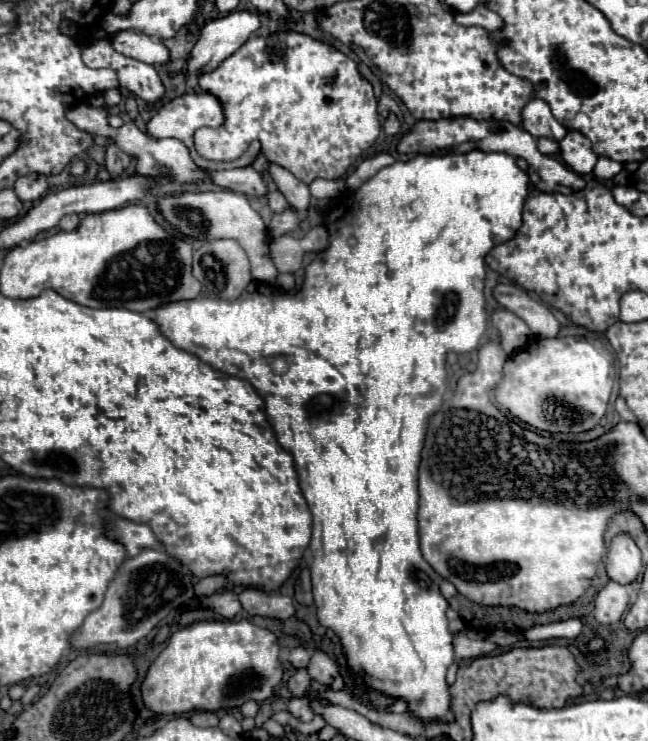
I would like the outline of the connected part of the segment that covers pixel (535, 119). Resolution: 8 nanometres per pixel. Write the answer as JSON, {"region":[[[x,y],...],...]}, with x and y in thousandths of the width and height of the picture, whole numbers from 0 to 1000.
{"region":[[[819,134],[813,144],[807,144],[807,166],[804,171],[816,177],[823,185],[847,185],[866,190],[875,174],[853,158],[847,142],[838,134]]]}

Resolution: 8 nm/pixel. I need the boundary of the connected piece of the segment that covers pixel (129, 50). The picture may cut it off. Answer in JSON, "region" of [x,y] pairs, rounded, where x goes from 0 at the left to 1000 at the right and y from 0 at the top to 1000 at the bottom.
{"region":[[[184,42],[184,47],[168,50],[171,63],[187,74],[215,80],[230,88],[252,88],[261,82],[261,69],[248,55],[233,53],[230,47],[208,45],[208,42]]]}

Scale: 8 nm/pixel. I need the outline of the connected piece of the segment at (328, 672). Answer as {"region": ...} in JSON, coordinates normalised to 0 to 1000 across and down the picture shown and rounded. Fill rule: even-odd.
{"region":[[[486,879],[486,881],[483,881],[474,906],[477,906],[480,916],[489,919],[489,922],[495,922],[495,924],[508,924],[508,922],[523,911],[520,897],[517,897],[517,895],[508,889],[508,884],[502,884],[498,879]]]}

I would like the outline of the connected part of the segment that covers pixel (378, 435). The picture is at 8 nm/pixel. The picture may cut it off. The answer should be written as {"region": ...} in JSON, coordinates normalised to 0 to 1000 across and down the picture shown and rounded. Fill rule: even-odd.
{"region":[[[727,204],[718,209],[640,209],[631,217],[610,217],[600,225],[591,225],[579,239],[563,244],[545,263],[529,269],[505,293],[502,304],[508,312],[508,333],[498,336],[489,350],[474,360],[471,382],[461,395],[427,395],[421,387],[409,382],[387,382],[384,390],[363,406],[347,404],[285,404],[282,409],[258,409],[258,414],[245,414],[236,420],[239,436],[245,436],[245,447],[270,463],[270,468],[285,471],[304,479],[310,487],[323,490],[335,501],[350,506],[363,506],[369,511],[384,514],[394,528],[409,541],[412,568],[418,571],[434,603],[449,611],[455,636],[461,644],[465,665],[477,682],[483,695],[483,722],[477,741],[483,746],[480,760],[480,781],[483,781],[483,806],[489,819],[489,835],[498,846],[517,852],[526,862],[532,887],[539,900],[557,911],[566,927],[585,933],[588,938],[619,943],[628,949],[628,962],[640,965],[647,973],[665,976],[699,976],[702,965],[696,960],[696,935],[687,919],[690,903],[699,895],[699,854],[690,849],[690,811],[677,800],[681,779],[665,768],[665,762],[653,754],[647,741],[647,719],[644,719],[644,684],[647,684],[647,663],[644,663],[644,628],[647,611],[656,595],[659,565],[668,560],[681,544],[687,530],[687,482],[693,474],[702,476],[724,476],[736,471],[742,452],[752,441],[752,422],[748,422],[748,401],[745,401],[745,377],[748,377],[748,344],[764,333],[764,328],[779,328],[795,317],[804,306],[804,282],[813,266],[813,236],[795,223],[795,212],[782,206],[745,206]],[[437,482],[443,490],[440,503],[424,503],[418,490],[421,484]],[[486,533],[514,533],[520,547],[511,555],[483,560],[474,552],[474,544]]]}

